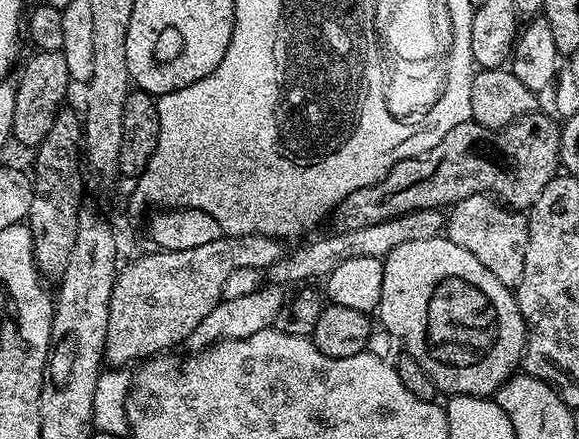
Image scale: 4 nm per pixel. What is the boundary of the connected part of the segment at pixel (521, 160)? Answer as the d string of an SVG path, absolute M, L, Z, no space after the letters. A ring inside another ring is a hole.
M536 110L530 116L520 116L515 123L498 130L482 128L474 122L453 126L453 130L443 132L440 140L434 141L423 156L393 165L377 183L353 190L353 194L346 196L337 209L338 227L357 230L413 210L443 210L470 196L488 194L512 210L530 209L541 190L545 190L560 171L561 124L554 115L542 116L541 112Z

